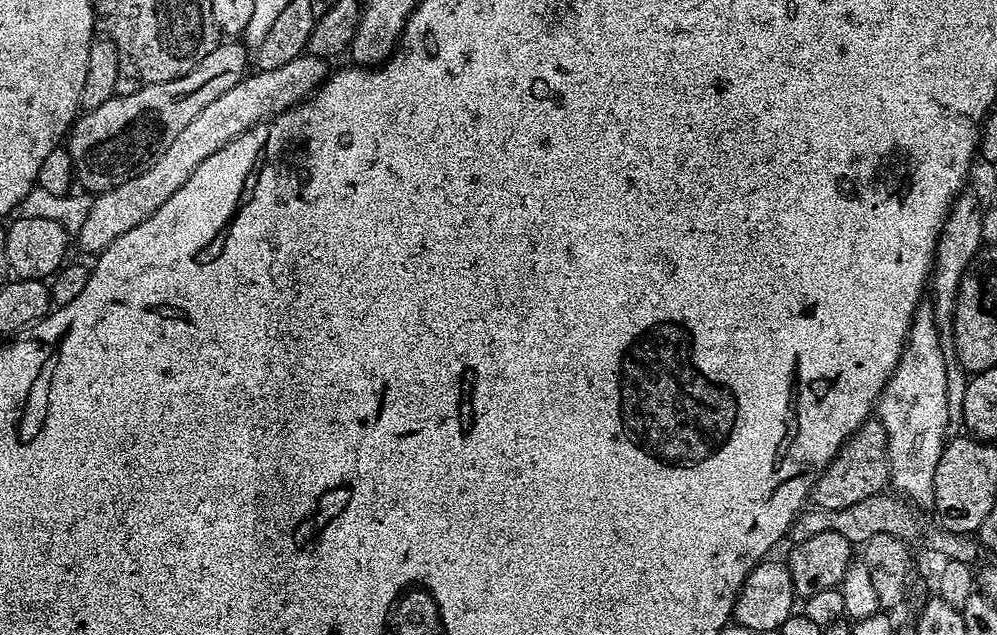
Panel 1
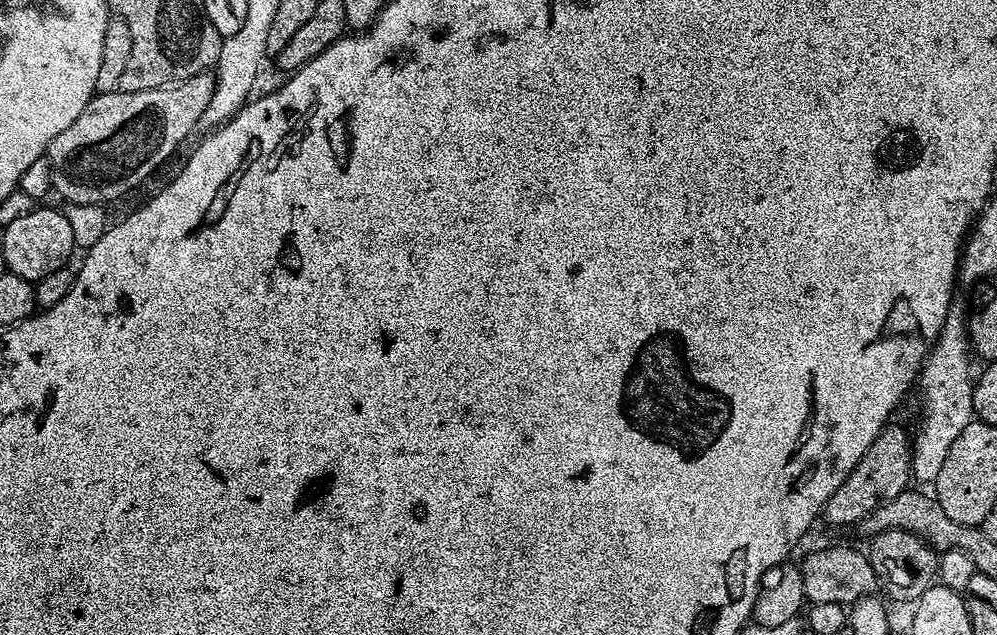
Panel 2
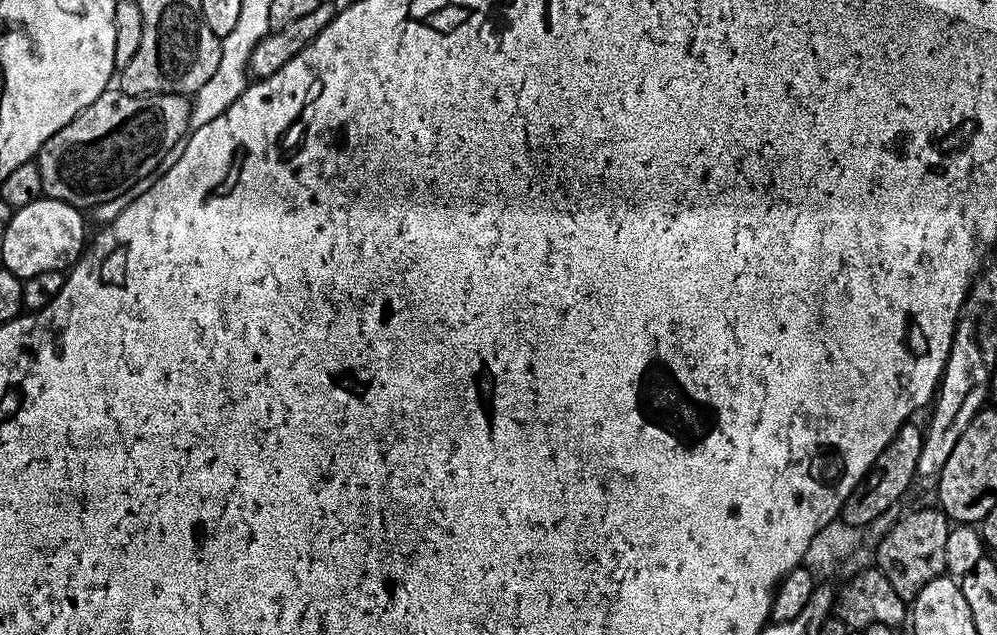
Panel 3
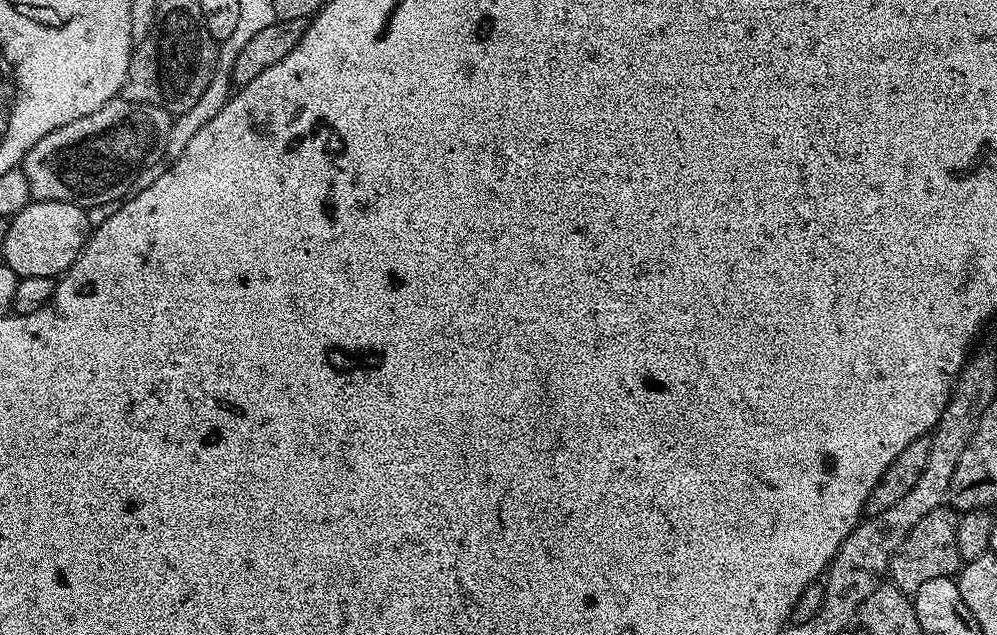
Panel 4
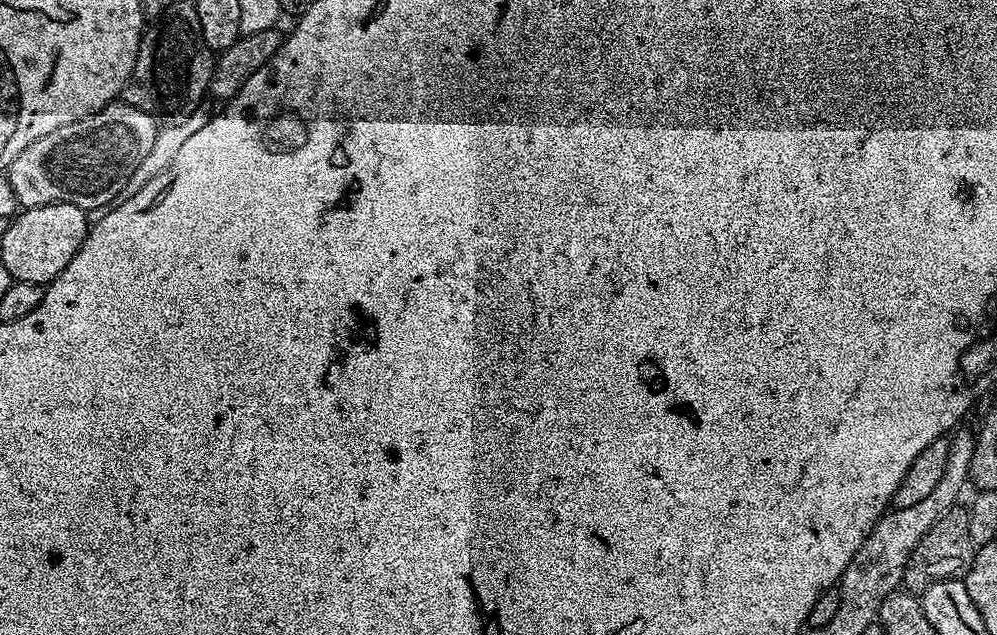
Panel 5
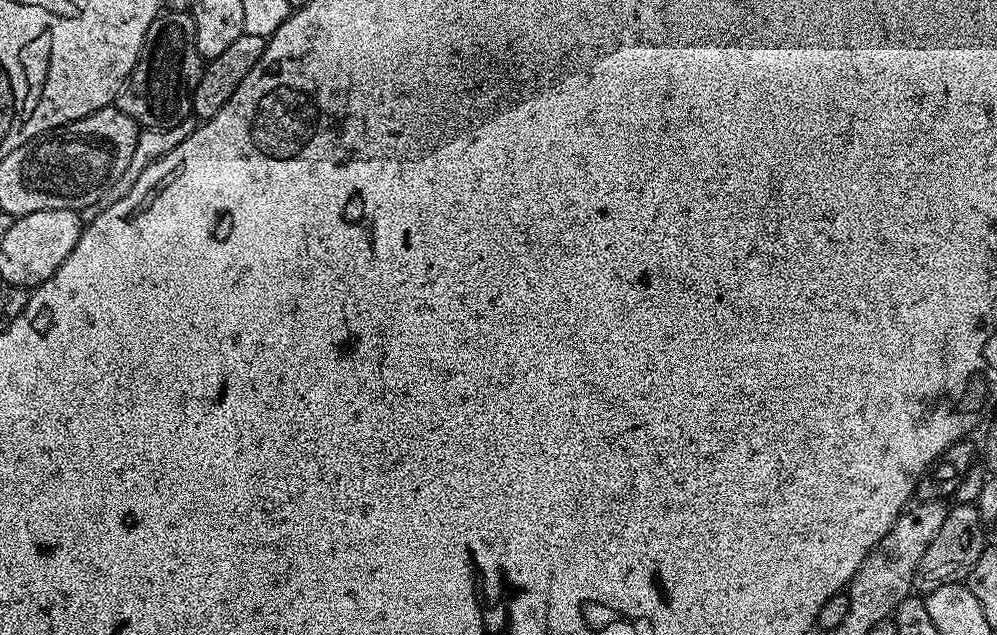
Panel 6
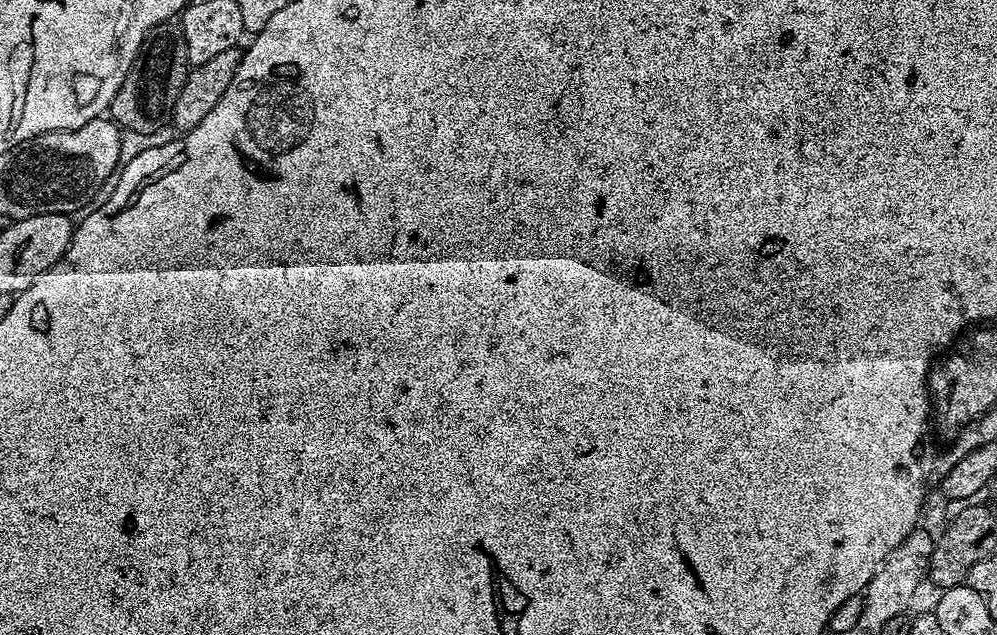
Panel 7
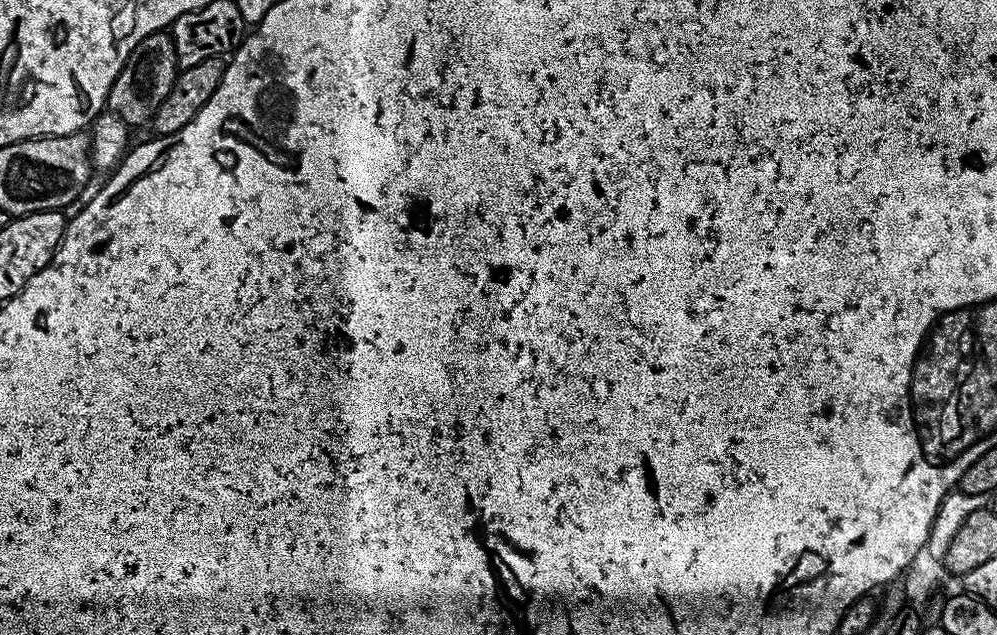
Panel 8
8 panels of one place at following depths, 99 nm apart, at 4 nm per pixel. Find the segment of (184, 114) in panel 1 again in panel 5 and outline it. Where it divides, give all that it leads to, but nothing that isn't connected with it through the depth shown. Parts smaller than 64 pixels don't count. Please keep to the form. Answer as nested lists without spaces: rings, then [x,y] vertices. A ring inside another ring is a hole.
[[[123,102],[107,104],[93,116],[58,126],[58,130],[50,130],[50,134],[38,138],[38,142],[30,142],[30,146],[26,146],[26,150],[14,158],[7,170],[6,175],[10,186],[14,186],[17,205],[26,209],[47,204],[73,204],[85,210],[103,204],[111,205],[119,197],[122,186],[126,186],[130,174],[134,174],[134,169],[154,146],[157,131],[156,117]]]

